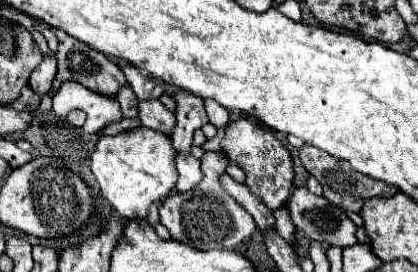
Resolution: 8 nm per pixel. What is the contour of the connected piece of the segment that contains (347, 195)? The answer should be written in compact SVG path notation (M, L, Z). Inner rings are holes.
M304 145L300 149L300 161L306 167L306 171L320 181L320 185L324 187L324 197L330 203L336 203L338 207L344 207L346 211L352 211L352 213L360 213L364 201L370 199L370 197L392 197L398 191L398 187L392 187L392 185L382 183L382 181L376 181L376 179L372 179L368 175L362 175L358 171L342 171L340 169L342 161L338 161L338 159L334 159L330 155L324 155L320 149L316 149L312 145Z

